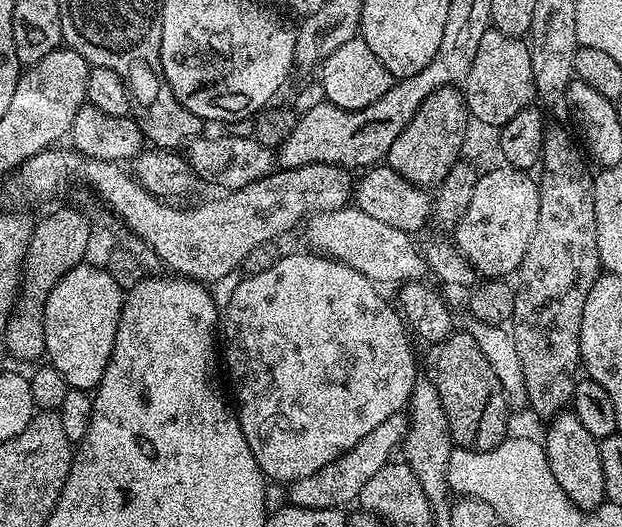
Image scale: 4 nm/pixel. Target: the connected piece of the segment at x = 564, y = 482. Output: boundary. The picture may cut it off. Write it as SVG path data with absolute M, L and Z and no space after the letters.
M574 412L556 414L550 419L549 425L545 447L553 476L581 510L594 511L605 498L599 439L589 436L589 431L582 426L581 420L577 420Z

